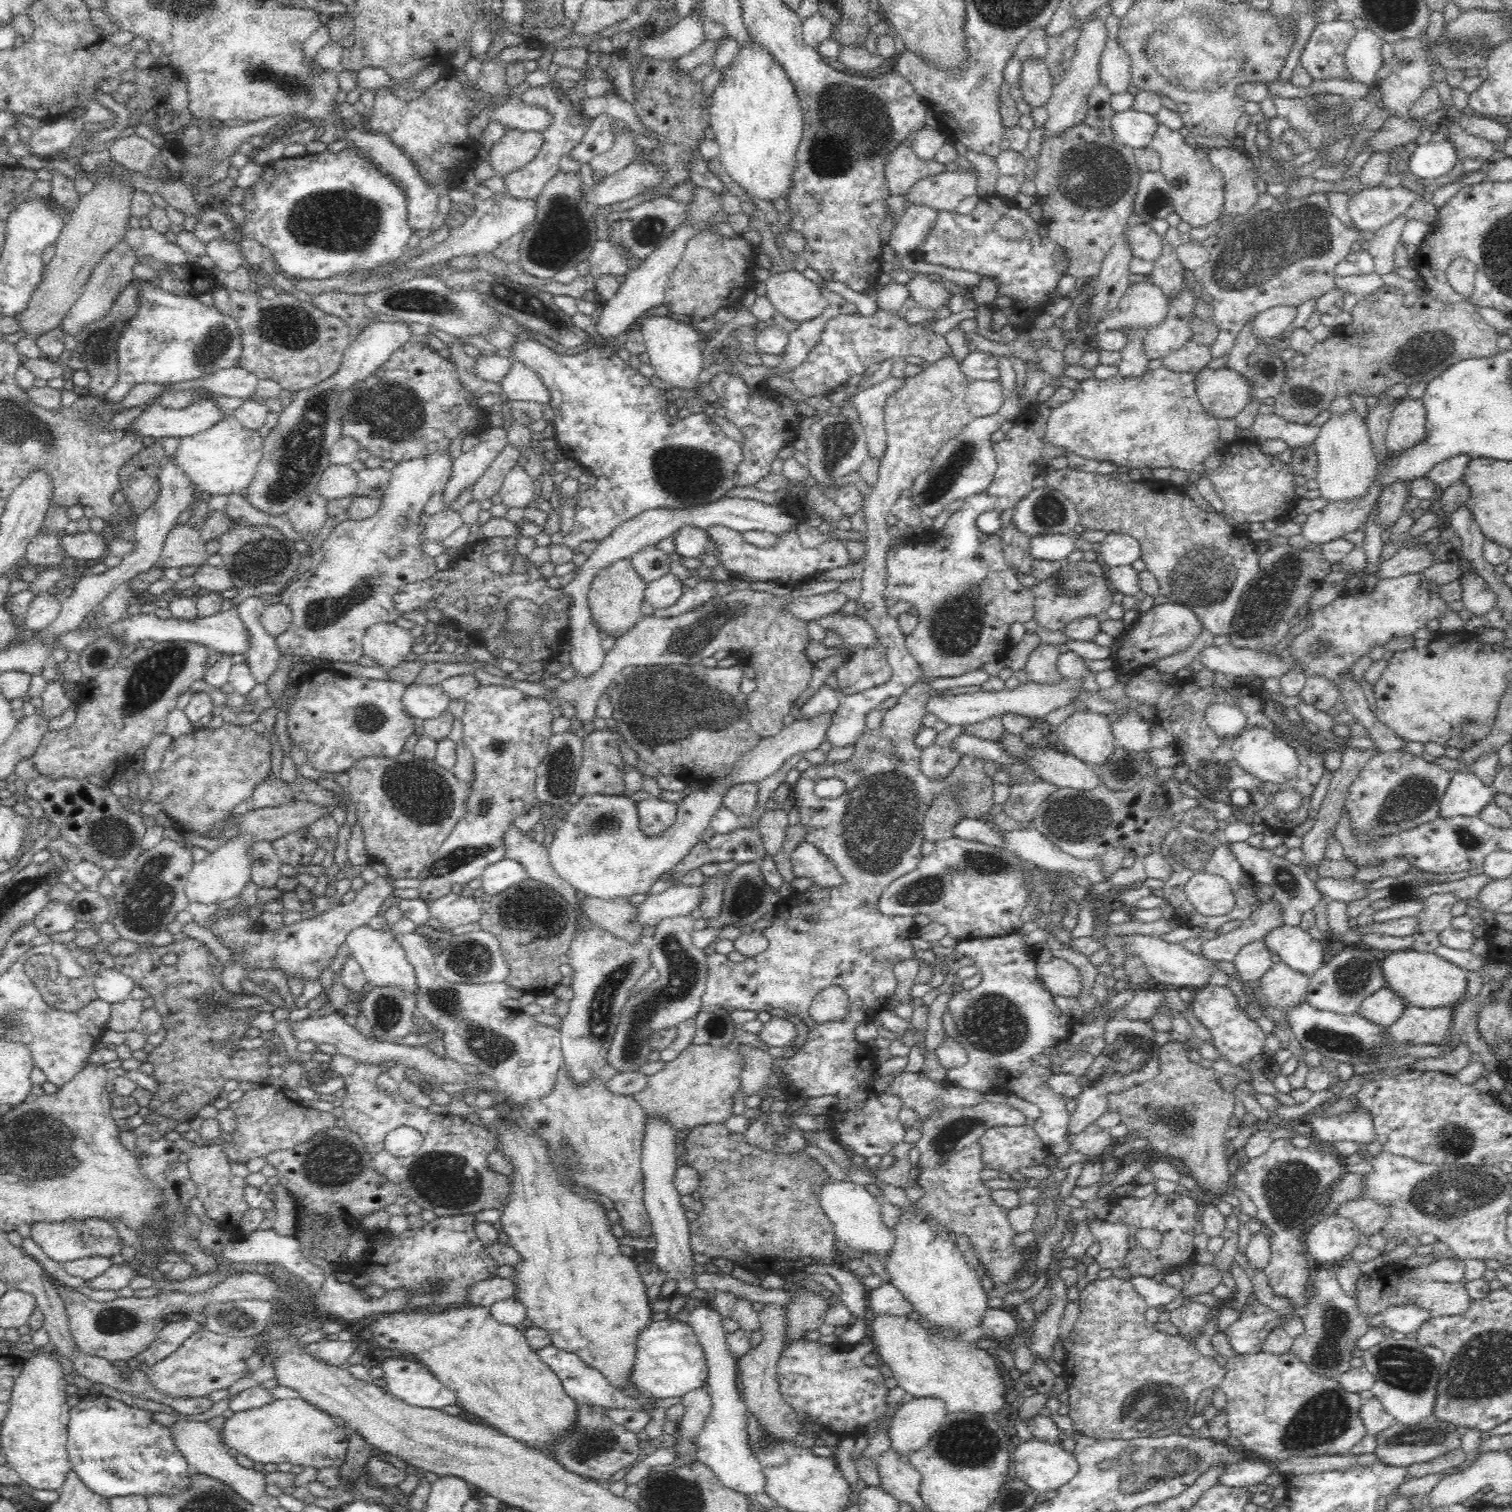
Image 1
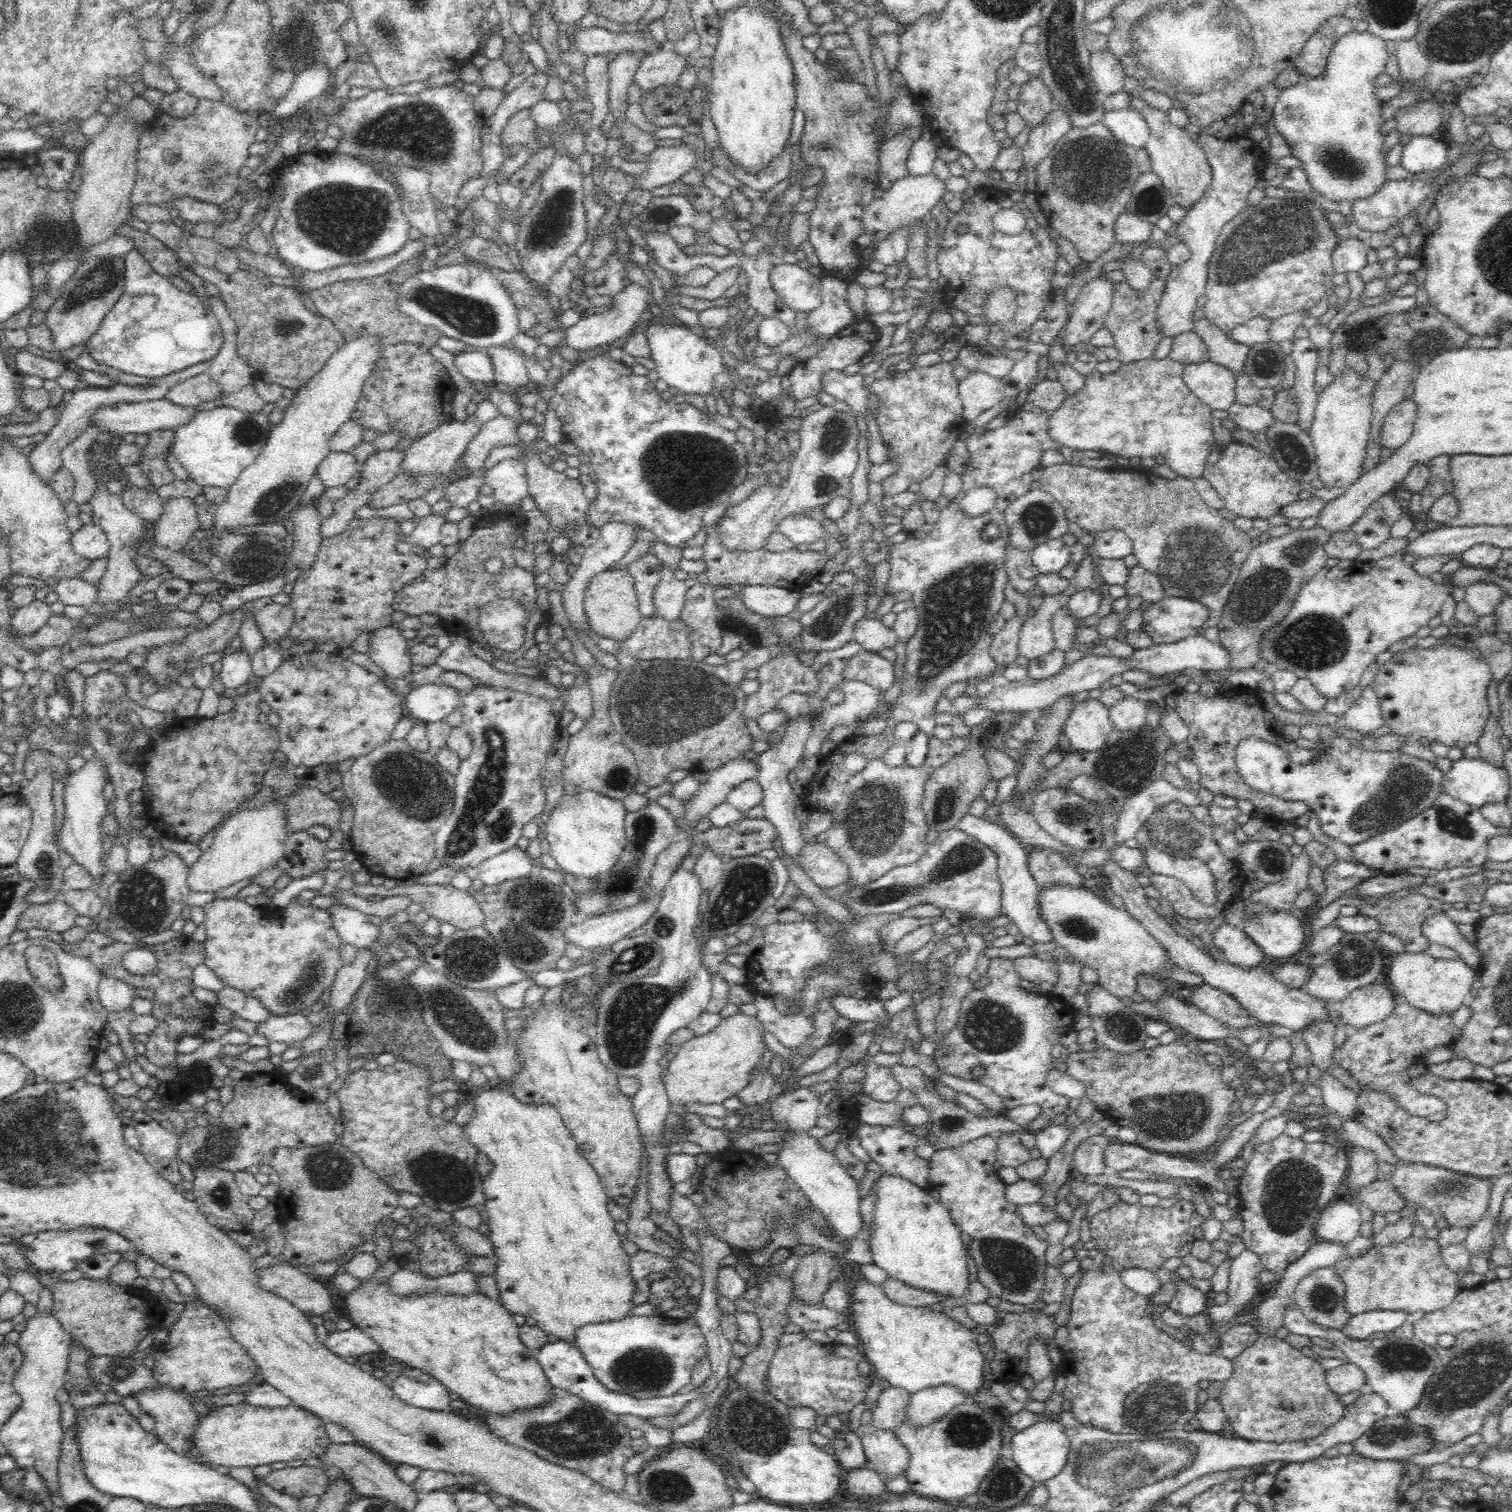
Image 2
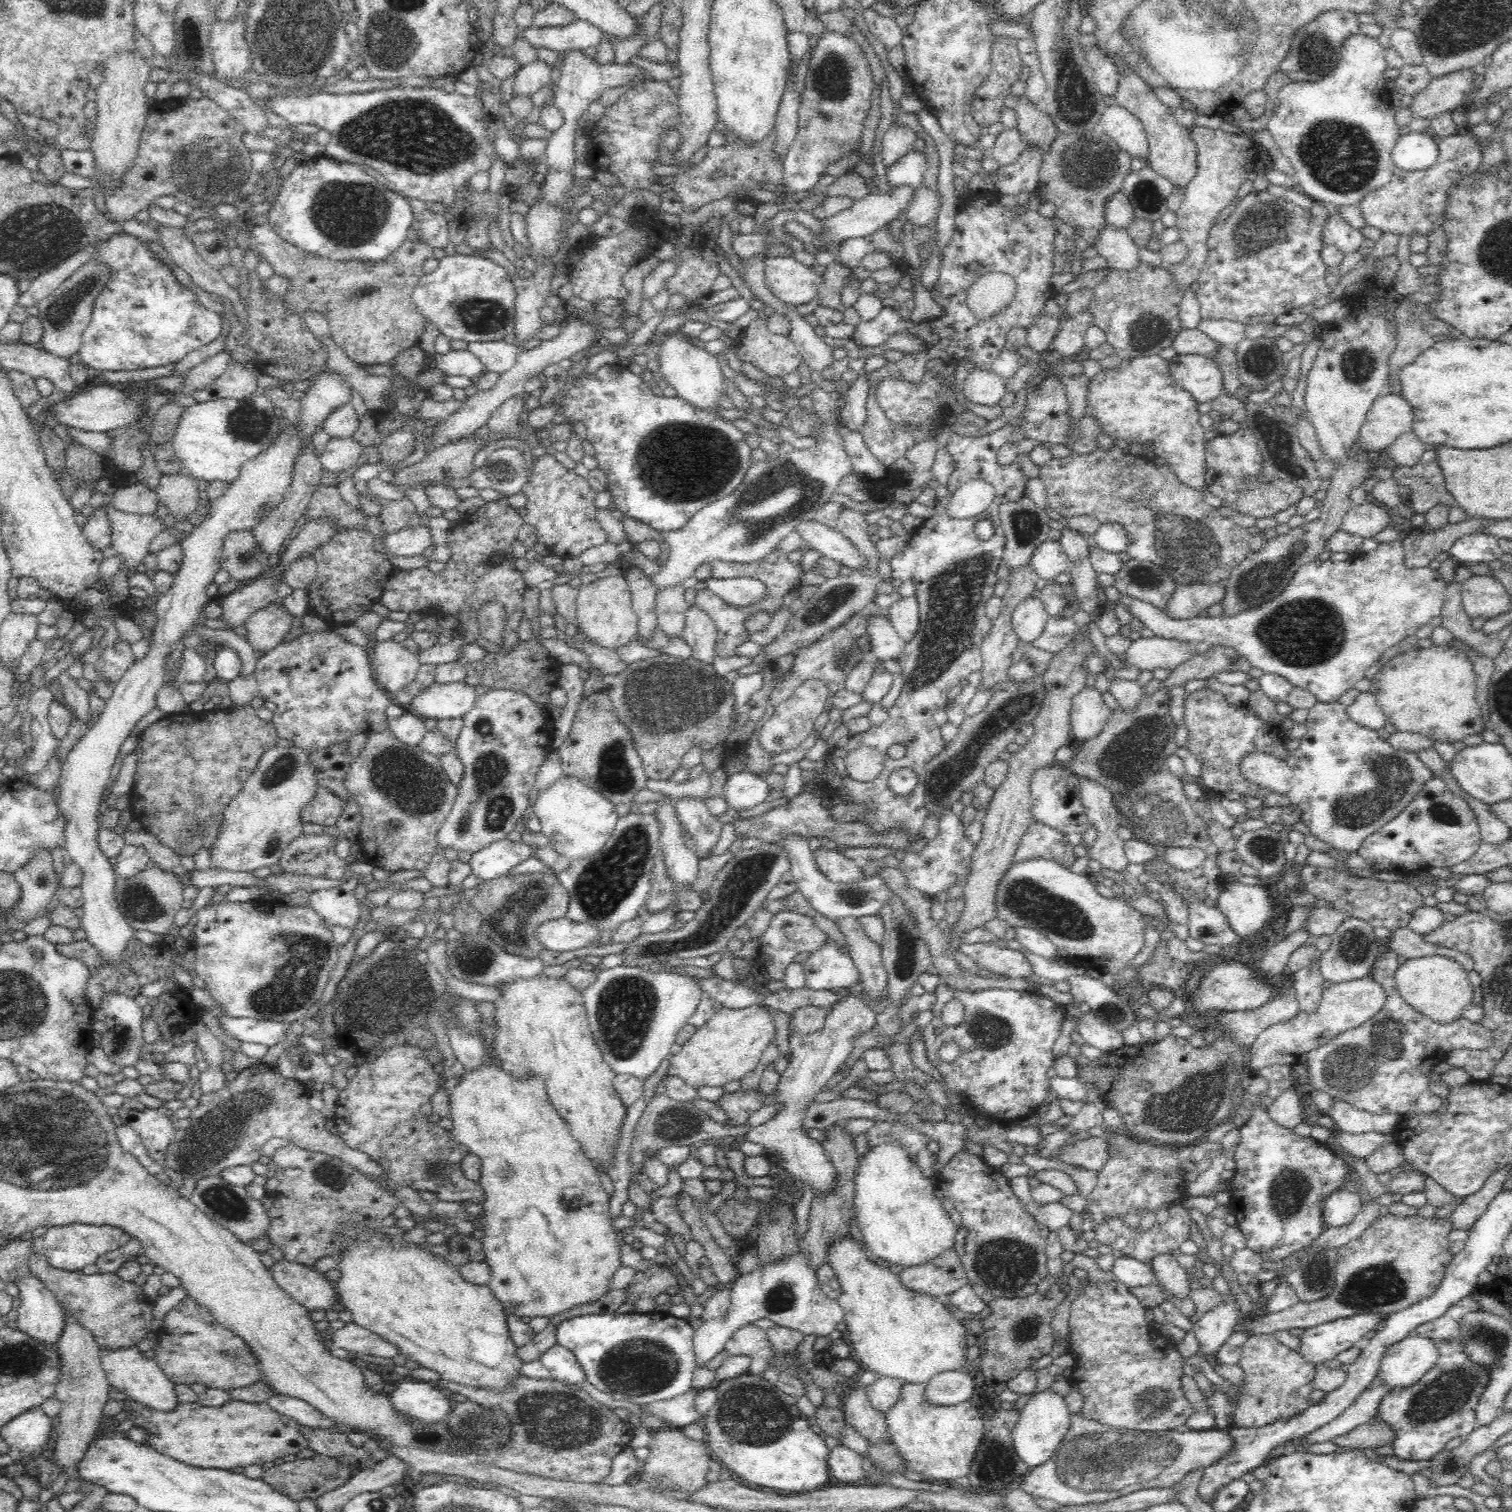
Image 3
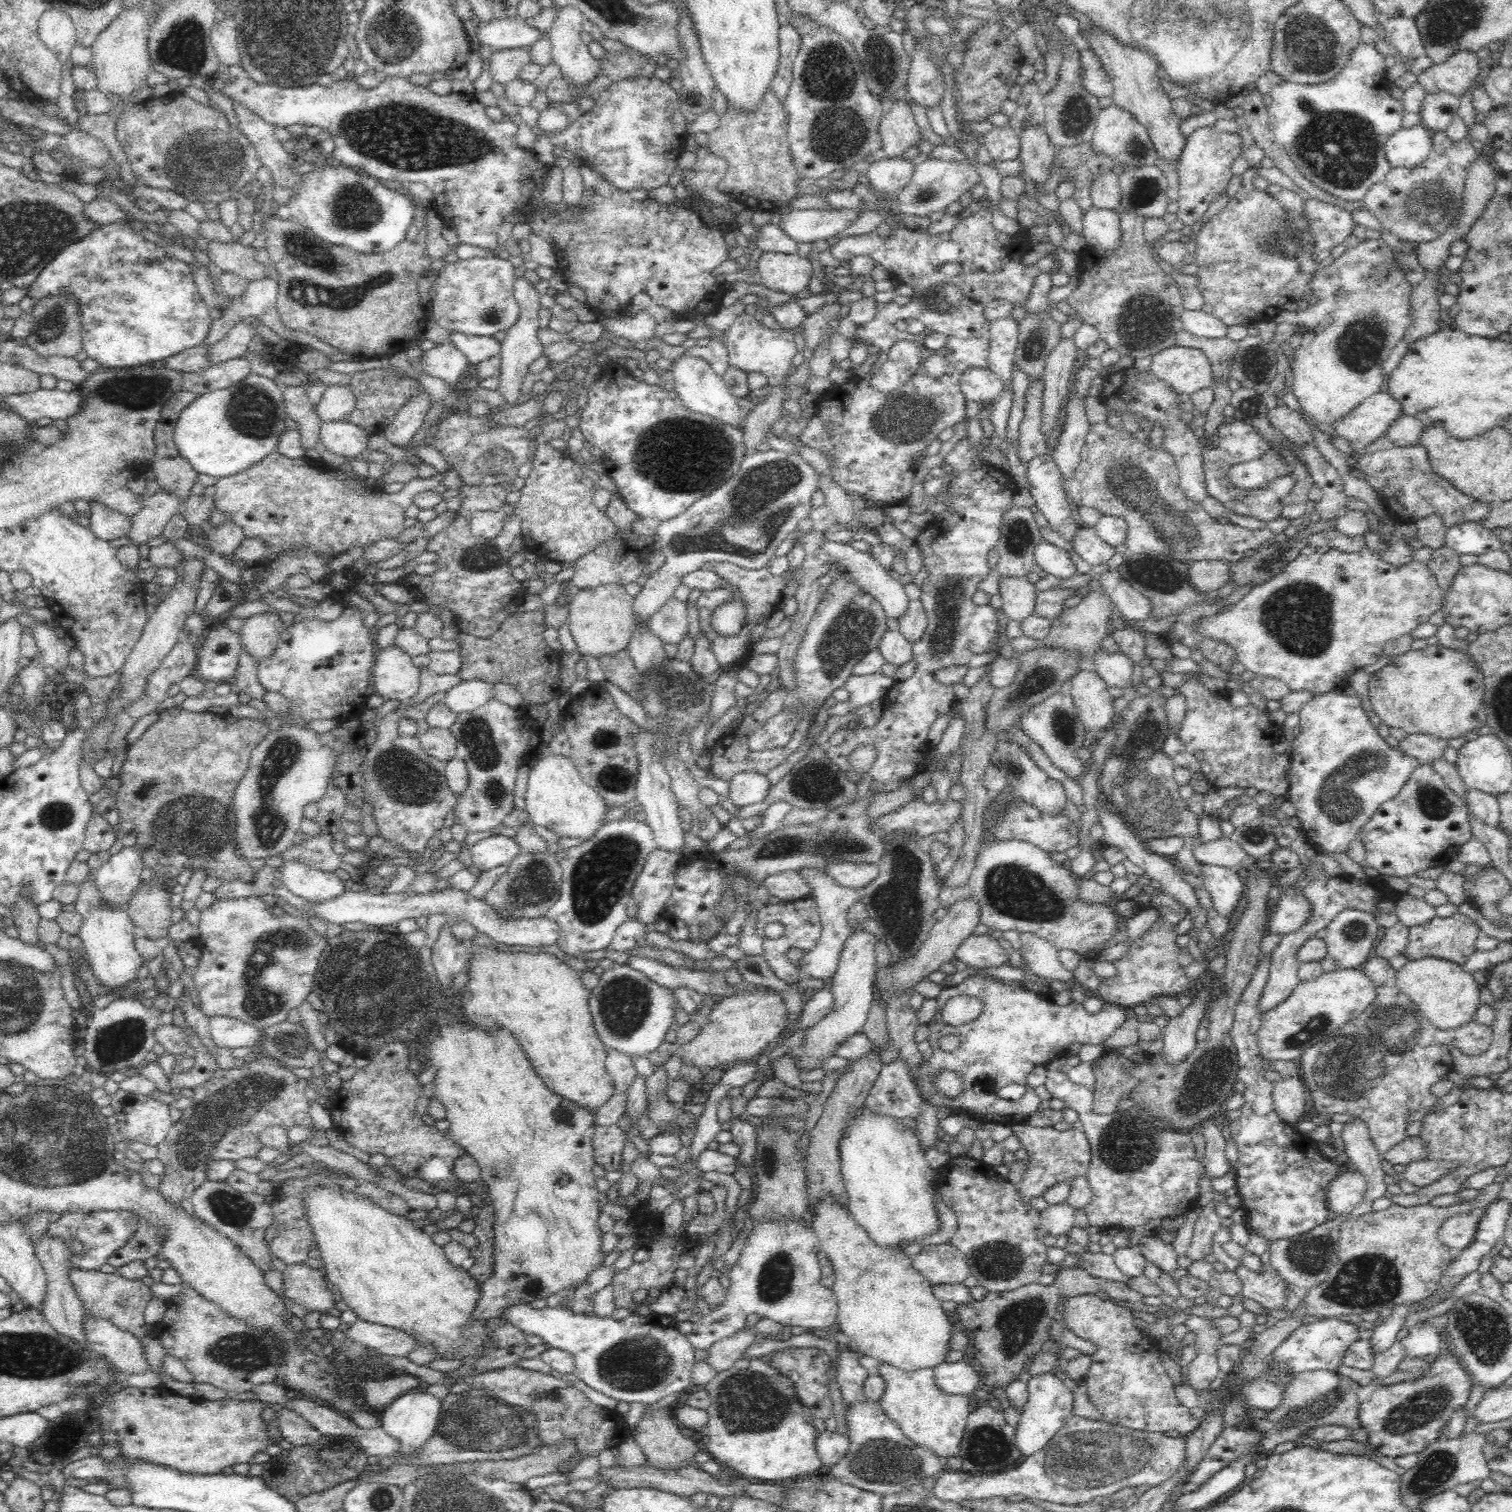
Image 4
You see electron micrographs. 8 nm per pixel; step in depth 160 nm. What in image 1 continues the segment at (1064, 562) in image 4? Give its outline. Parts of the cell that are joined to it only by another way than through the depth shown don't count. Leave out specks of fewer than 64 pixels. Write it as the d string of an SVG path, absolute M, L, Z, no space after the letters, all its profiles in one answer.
M1042 534L1031 538L1029 552L1038 560L1065 560L1077 550L1076 537L1071 534Z

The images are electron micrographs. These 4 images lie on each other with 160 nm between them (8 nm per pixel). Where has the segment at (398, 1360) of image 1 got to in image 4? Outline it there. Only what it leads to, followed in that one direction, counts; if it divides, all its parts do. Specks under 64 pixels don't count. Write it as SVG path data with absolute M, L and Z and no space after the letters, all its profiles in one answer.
M420 1388L401 1395L378 1415L384 1431L401 1442L398 1453L412 1454L414 1450L418 1450L428 1438L434 1435L440 1422L441 1412L442 1400Z

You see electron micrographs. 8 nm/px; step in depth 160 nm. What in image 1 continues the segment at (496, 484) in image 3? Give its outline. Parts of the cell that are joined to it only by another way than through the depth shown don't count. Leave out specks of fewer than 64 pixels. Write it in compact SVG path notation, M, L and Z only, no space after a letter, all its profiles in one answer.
M514 466L502 483L499 495L509 508L526 507L536 496L535 481L522 466Z

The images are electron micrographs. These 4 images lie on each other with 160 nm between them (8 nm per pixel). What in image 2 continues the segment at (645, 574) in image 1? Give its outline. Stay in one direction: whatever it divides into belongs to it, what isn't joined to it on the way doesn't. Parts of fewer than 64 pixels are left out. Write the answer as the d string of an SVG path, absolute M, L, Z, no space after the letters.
M650 552L627 566L628 572L635 578L639 611L643 617L648 618L655 613L653 592L654 586L660 580L663 563L664 556Z

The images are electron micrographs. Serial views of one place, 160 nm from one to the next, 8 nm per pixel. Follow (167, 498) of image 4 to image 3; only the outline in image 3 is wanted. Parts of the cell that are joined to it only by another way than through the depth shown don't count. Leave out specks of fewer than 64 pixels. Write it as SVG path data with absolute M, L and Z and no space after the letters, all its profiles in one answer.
M111 503L102 506L111 525L110 547L120 560L119 569L132 576L143 570L144 557L152 540L167 528L155 515L122 512Z

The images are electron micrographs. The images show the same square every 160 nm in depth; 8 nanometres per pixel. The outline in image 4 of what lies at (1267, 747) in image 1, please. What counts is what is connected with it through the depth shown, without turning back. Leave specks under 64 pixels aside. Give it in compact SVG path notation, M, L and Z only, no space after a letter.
M1342 690L1313 696L1299 713L1301 731L1297 737L1292 737L1292 746L1285 757L1288 766L1282 772L1288 781L1287 800L1294 805L1295 816L1302 824L1302 833L1310 847L1345 853L1382 803L1395 799L1411 779L1412 773L1424 764L1404 754L1399 747L1386 743L1364 713L1360 700L1346 696Z

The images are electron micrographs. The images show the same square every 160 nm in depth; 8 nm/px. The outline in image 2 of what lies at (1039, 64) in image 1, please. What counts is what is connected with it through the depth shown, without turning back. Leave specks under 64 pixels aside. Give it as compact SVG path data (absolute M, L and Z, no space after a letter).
M1038 74L1022 84L1017 101L1017 113L1032 127L1044 122L1054 104L1052 93Z

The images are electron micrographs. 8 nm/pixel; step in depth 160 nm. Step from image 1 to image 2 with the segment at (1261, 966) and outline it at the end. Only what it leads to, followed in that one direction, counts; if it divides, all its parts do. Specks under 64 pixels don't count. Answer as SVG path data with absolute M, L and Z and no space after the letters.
M1222 924L1213 937L1212 944L1224 951L1226 961L1230 964L1234 963L1244 969L1253 969L1260 967L1266 960L1262 949L1243 932L1242 928Z

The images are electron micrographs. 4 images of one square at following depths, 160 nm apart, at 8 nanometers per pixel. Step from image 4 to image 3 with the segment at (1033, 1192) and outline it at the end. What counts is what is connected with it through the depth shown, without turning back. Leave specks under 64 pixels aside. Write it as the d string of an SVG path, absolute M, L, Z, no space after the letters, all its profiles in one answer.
M1093 1137L1075 1142L1074 1148L1068 1148L1060 1154L1060 1161L1068 1165L1083 1166L1088 1170L1100 1172L1110 1160L1110 1145L1107 1137Z

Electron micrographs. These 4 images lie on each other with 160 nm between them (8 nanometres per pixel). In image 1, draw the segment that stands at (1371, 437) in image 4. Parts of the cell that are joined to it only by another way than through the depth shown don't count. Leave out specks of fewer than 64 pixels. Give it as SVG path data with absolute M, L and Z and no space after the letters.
M1420 399L1400 401L1391 414L1385 440L1390 456L1402 454L1428 438L1428 410Z

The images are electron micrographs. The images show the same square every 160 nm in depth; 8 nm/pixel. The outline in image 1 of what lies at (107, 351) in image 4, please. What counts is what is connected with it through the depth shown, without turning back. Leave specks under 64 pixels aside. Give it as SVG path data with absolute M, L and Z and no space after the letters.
M144 285L138 314L125 326L117 344L120 383L104 397L110 404L122 404L122 400L140 384L158 384L166 387L182 382L198 382L222 369L240 367L243 351L241 330L229 315L214 306L203 303L201 298L174 296L160 291L154 285Z

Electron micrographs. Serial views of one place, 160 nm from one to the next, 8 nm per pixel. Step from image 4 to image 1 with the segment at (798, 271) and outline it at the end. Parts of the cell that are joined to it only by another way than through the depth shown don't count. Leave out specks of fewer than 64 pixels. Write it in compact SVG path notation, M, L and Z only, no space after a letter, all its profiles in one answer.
M796 271L774 272L765 284L775 312L793 323L817 319L829 305L819 285Z

